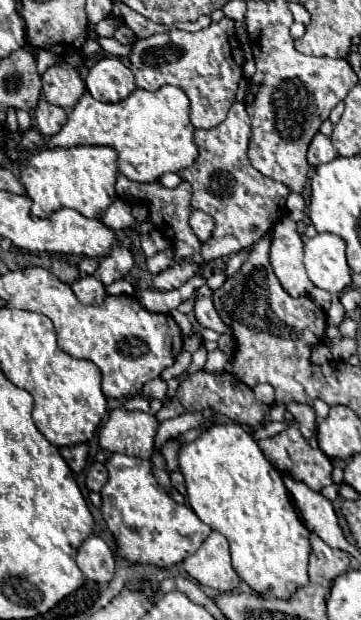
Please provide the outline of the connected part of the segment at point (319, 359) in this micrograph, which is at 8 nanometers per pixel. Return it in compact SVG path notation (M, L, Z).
M320 342L317 346L312 349L311 361L314 364L321 365L327 362L327 360L328 363L332 361L332 354L330 352L330 349L326 344L323 343L324 342Z

